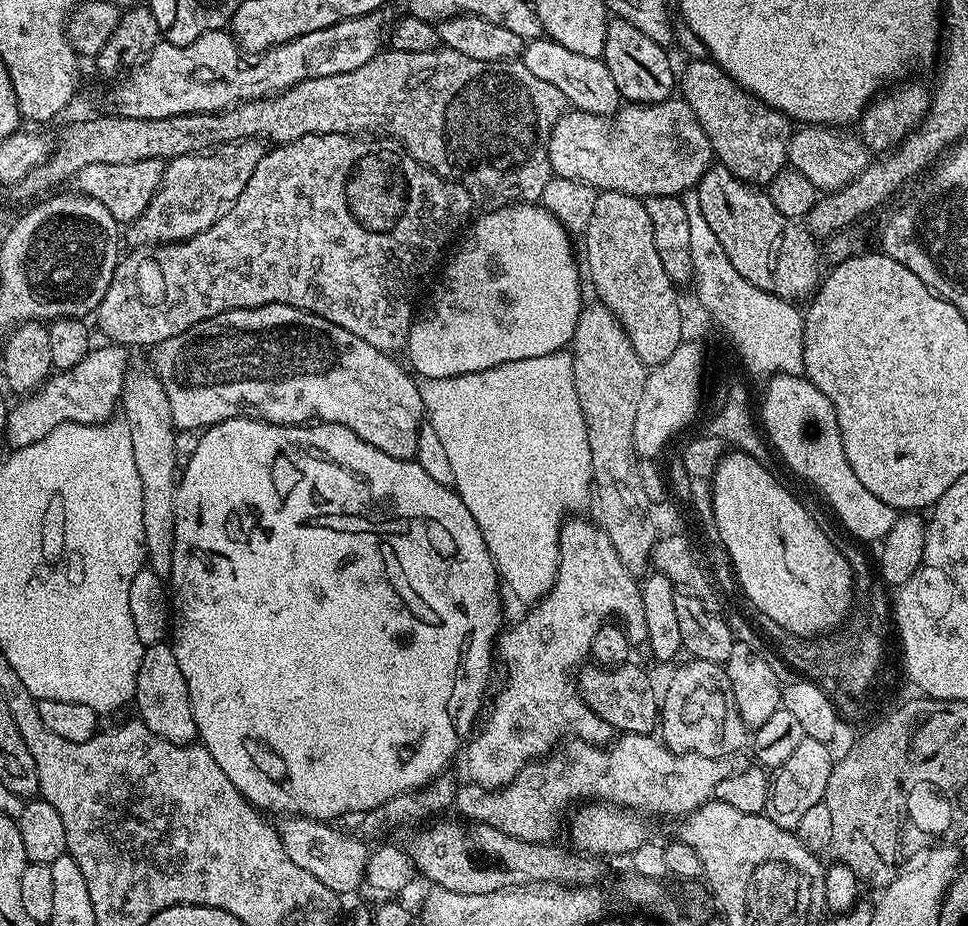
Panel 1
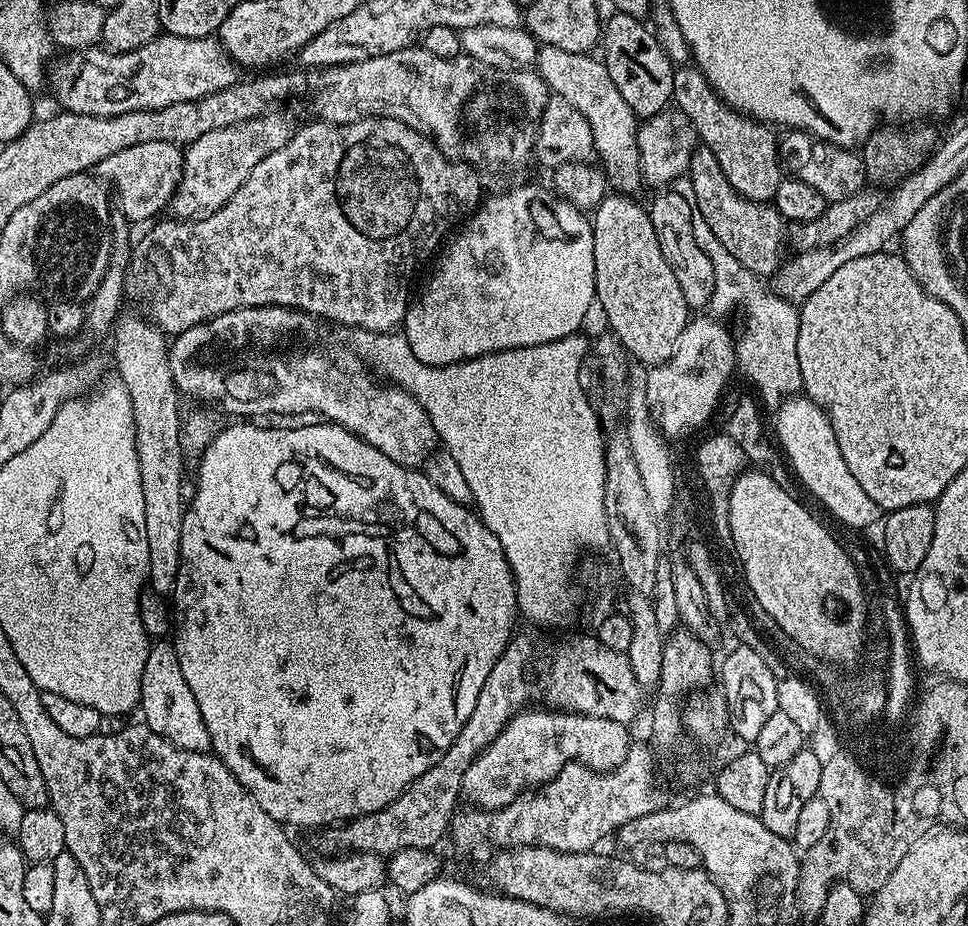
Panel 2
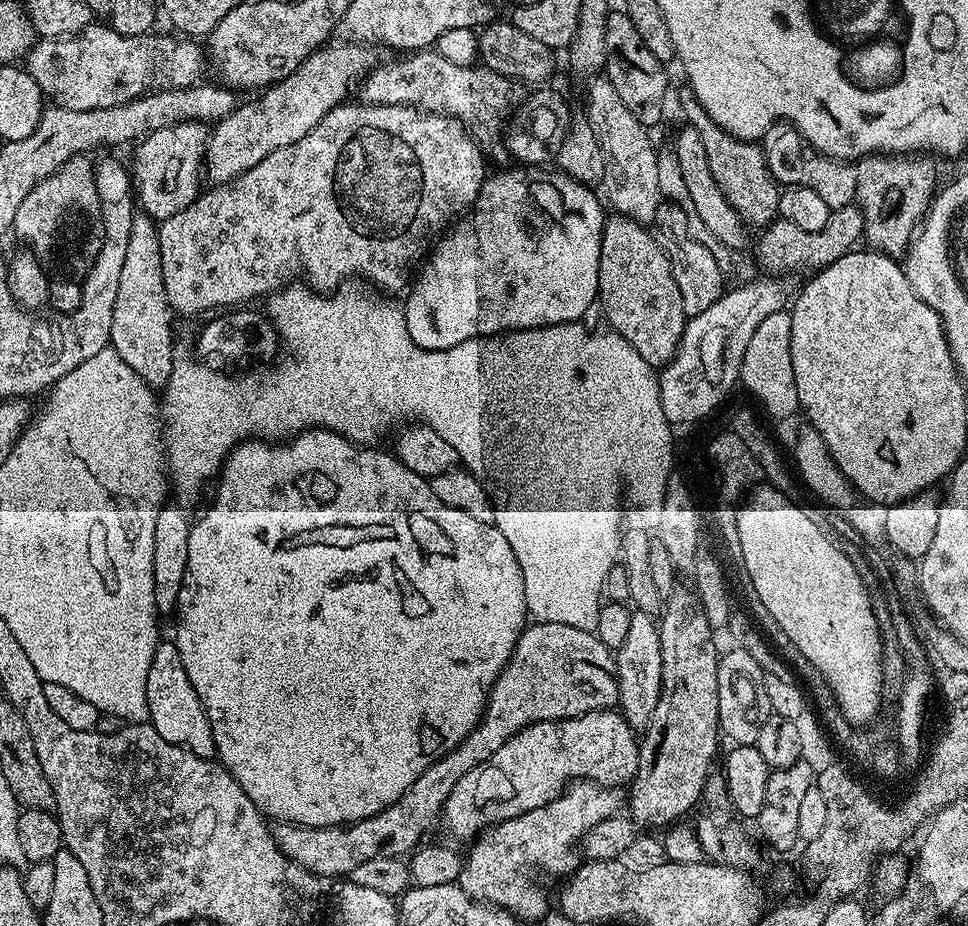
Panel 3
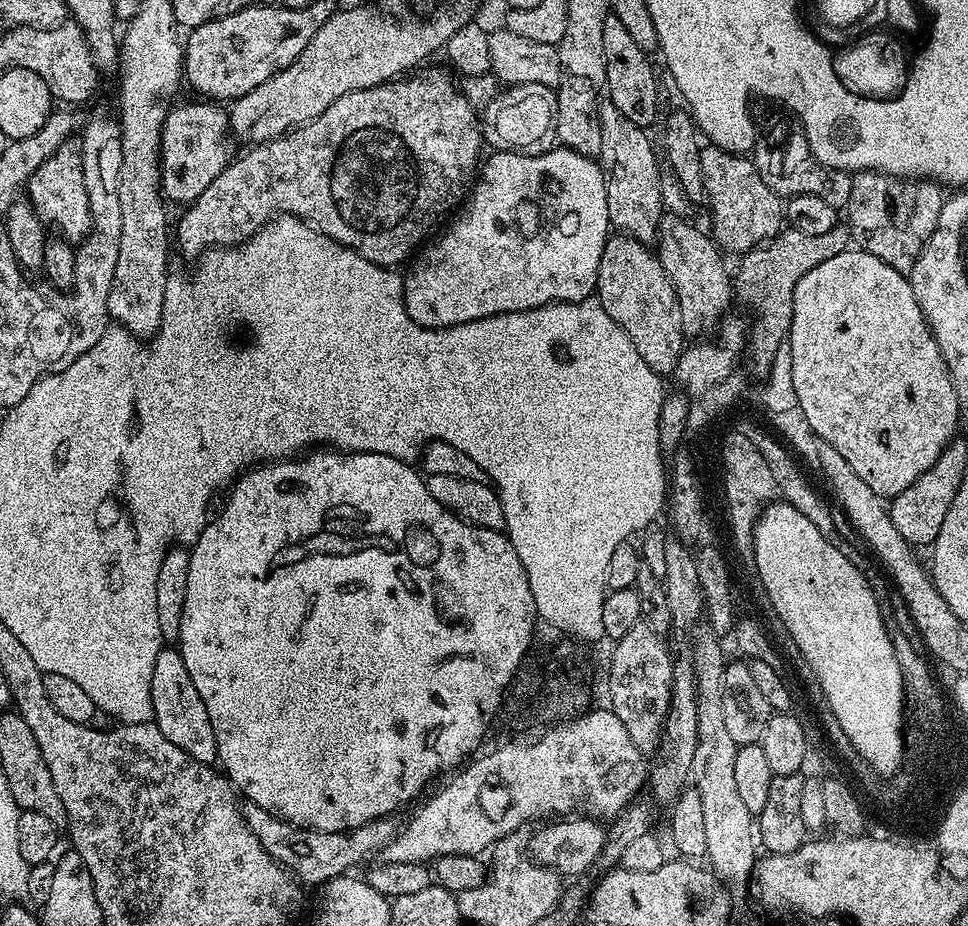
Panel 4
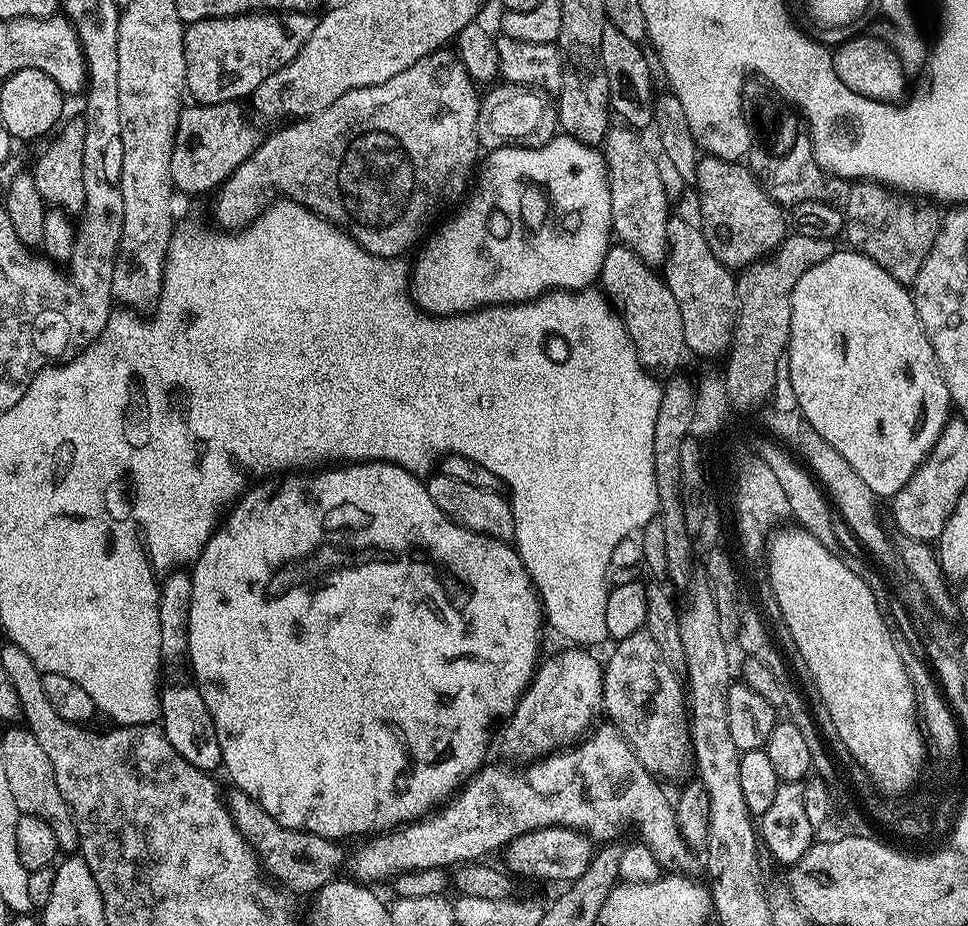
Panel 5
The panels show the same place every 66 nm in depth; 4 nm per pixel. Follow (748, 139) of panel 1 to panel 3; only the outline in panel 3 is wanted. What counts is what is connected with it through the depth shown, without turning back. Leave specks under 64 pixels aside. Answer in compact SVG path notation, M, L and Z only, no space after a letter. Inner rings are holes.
M684 90L680 96L680 108L689 125L698 130L702 138L702 146L706 146L706 159L710 162L710 174L714 174L714 182L726 194L726 202L734 206L745 225L760 224L767 226L777 219L780 211L781 185L772 171L768 168L768 157L759 143L750 140L739 140L732 136L722 126L710 119L706 110L696 101L696 96L691 90Z

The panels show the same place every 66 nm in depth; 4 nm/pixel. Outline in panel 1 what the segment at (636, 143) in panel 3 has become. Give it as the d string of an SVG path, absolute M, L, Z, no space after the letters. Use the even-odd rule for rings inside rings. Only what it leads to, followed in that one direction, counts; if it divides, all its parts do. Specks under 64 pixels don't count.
M541 38L525 43L522 63L534 78L542 78L542 82L550 82L550 86L562 90L573 109L611 117L621 107L620 91L603 59L585 58L583 54L574 54L574 50L566 50L566 46L558 46L558 42Z

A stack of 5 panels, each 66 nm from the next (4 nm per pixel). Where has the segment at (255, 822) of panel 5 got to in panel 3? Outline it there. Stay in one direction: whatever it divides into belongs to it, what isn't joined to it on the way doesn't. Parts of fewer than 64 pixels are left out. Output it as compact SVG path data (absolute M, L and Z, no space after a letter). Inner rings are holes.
M562 622L529 623L518 638L508 665L488 691L488 703L484 705L484 713L474 730L458 747L437 758L425 772L418 774L410 790L406 790L398 802L357 824L335 828L277 823L274 828L276 844L286 858L298 862L298 866L314 873L317 878L347 877L354 866L362 866L362 862L370 862L370 858L407 857L421 847L423 840L420 839L438 824L446 798L450 798L458 781L474 770L474 766L498 754L514 734L532 724L541 724L543 720L574 719L592 711L612 710L619 702L617 657L613 649L597 638L595 631L562 626Z

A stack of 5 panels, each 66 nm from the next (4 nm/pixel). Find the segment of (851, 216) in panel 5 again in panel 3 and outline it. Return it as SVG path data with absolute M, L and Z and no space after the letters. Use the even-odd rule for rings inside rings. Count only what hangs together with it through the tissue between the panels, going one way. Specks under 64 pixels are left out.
M869 154L855 161L858 190L854 203L864 219L863 239L866 244L868 240L869 249L883 252L885 256L893 258L903 257L907 253L938 191L935 162L937 163L928 154Z

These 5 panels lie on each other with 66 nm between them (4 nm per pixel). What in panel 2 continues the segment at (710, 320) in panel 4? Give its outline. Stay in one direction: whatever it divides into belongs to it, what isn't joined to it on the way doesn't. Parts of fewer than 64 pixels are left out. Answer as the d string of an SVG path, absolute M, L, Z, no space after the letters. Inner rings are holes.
M660 190L647 205L650 222L654 222L654 234L658 234L658 242L662 246L662 254L666 262L670 262L670 270L674 270L674 278L678 278L678 287L682 290L682 298L686 298L689 309L707 309L714 291L714 271L710 258L702 252L694 240L693 217L694 205L687 195L680 192Z

